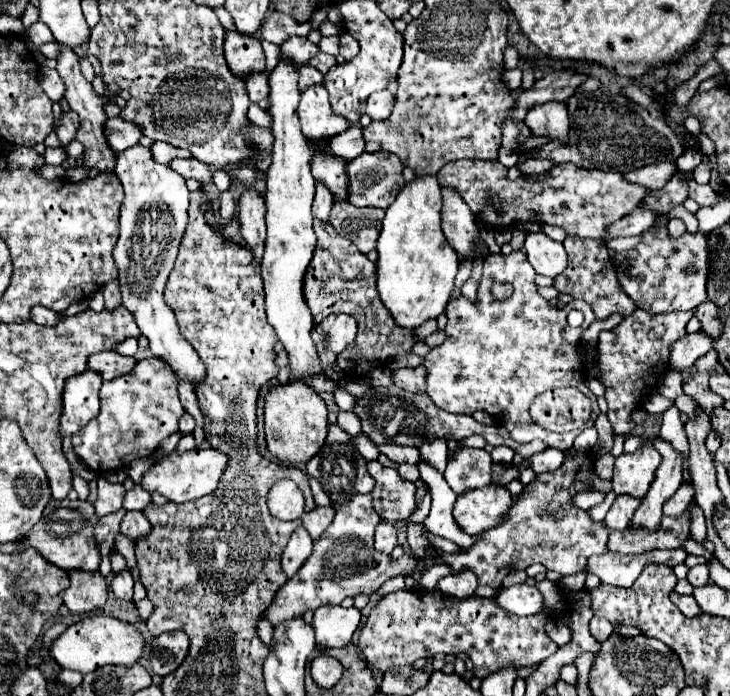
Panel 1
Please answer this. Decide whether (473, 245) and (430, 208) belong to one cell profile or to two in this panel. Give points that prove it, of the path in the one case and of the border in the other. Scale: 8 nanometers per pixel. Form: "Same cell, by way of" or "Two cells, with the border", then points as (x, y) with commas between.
Two cells, with the border (441, 187), (443, 198), (441, 211), (442, 230), (450, 246), (458, 255), (459, 261)

